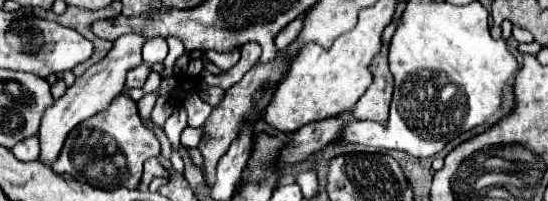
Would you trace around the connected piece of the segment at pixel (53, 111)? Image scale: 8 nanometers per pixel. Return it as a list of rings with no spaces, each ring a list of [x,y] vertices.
[[[125,34],[121,38],[117,38],[113,42],[113,48],[107,52],[107,56],[103,60],[99,60],[97,64],[89,66],[81,76],[75,78],[75,82],[67,88],[67,92],[57,98],[53,102],[53,106],[49,106],[45,112],[43,112],[43,118],[41,118],[41,128],[39,128],[39,140],[41,140],[41,162],[47,162],[51,164],[59,152],[61,152],[61,146],[67,138],[67,134],[83,120],[95,116],[97,112],[105,110],[111,100],[115,96],[119,96],[123,90],[125,90],[125,76],[131,68],[139,66],[143,62],[141,58],[141,48],[145,44],[145,36],[143,34]]]

